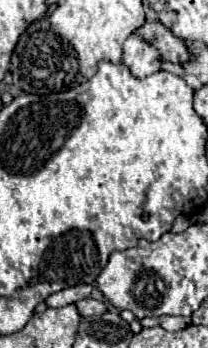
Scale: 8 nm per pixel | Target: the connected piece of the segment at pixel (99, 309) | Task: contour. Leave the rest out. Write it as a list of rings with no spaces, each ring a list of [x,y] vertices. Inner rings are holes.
[[[85,298],[85,300],[79,300],[77,304],[77,310],[81,316],[93,316],[93,314],[103,314],[107,308],[103,302],[99,300],[93,300],[93,298]]]

